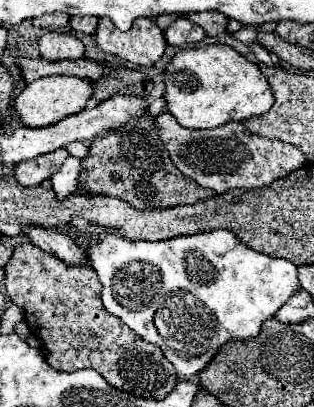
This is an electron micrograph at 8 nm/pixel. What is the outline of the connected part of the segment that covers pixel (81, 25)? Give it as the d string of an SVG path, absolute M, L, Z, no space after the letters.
M71 17L69 25L73 31L79 31L79 33L87 33L87 35L93 35L95 33L95 27L97 27L97 17Z

